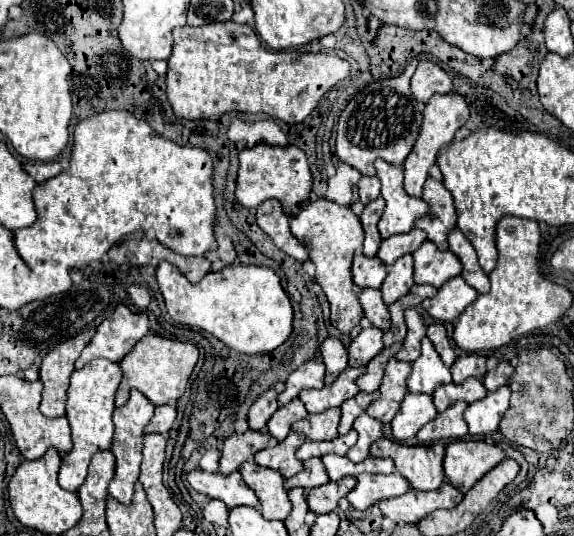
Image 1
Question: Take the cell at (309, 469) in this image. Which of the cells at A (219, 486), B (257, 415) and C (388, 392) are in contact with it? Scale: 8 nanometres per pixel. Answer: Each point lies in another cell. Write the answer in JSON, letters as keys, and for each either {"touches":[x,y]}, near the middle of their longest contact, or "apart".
{"A":"apart","B":"apart","C":"apart"}

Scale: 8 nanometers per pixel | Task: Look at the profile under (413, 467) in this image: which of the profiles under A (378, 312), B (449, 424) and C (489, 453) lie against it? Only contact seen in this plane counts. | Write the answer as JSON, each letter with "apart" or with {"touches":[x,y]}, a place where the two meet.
{"A":"apart","B":{"touches":[434,442]},"C":{"touches":[442,462]}}

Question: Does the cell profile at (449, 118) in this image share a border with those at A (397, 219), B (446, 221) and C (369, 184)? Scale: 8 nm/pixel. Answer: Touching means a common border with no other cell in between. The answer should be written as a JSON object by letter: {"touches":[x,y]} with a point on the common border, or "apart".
{"A":{"touches":[403,187]},"B":{"touches":[423,186]},"C":"apart"}

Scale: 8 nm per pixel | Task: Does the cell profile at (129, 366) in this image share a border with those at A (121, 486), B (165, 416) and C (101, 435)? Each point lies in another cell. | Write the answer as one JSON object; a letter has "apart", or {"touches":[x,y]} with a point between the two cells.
{"A":{"touches":[141,394]},"B":{"touches":[166,403]},"C":{"touches":[119,384]}}

